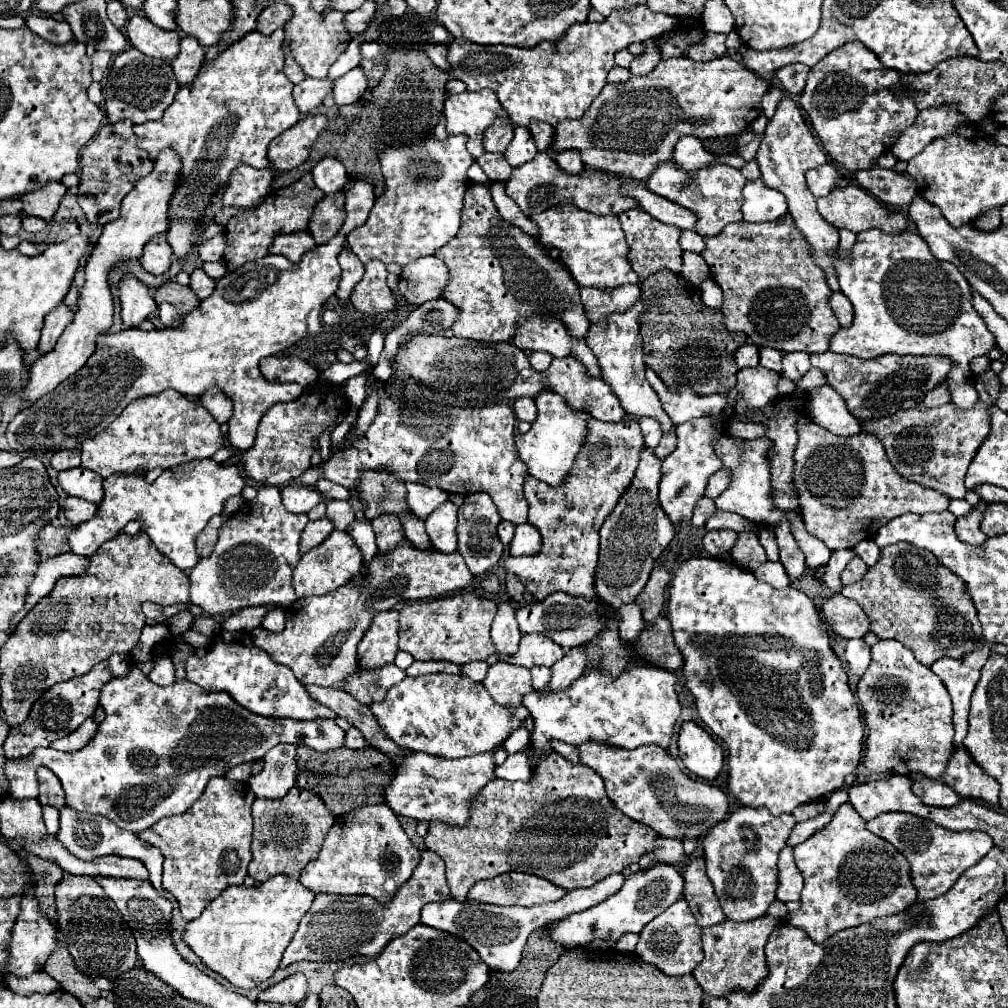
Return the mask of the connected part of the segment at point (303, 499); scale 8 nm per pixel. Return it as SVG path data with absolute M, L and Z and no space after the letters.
M286 485L282 487L282 503L292 513L308 513L322 501L322 495L314 487L304 485Z

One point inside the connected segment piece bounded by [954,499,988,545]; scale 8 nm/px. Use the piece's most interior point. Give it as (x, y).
(967, 528)

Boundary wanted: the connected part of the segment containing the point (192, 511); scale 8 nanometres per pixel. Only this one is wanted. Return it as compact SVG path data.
M212 459L190 461L186 465L166 469L154 483L146 483L142 471L128 475L114 473L104 479L104 499L98 505L96 515L86 523L76 525L76 529L68 535L70 551L90 557L104 541L116 537L130 519L140 517L144 521L144 533L150 535L158 551L166 555L176 567L188 571L198 563L196 535L214 515L222 511L226 499L240 495L242 489L244 477L240 475L238 467L224 467Z

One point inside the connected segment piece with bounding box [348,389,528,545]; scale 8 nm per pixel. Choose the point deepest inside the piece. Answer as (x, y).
(464, 450)

